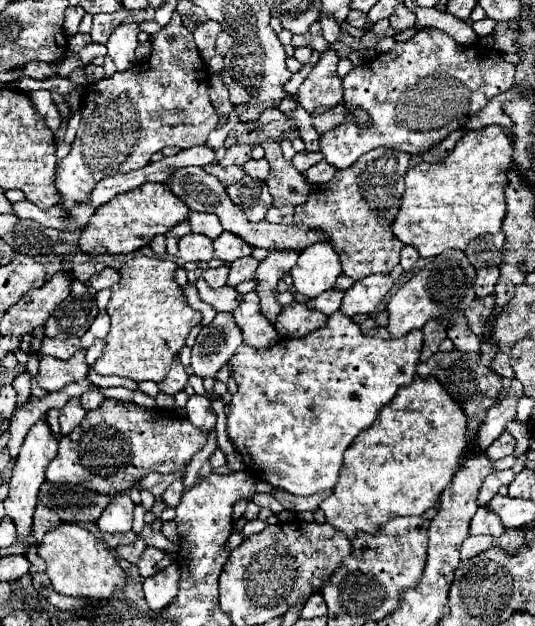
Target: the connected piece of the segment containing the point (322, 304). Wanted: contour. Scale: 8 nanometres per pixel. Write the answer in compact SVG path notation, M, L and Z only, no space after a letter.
M329 290L329 292L319 294L319 296L313 298L313 300L307 300L305 306L311 308L311 310L319 310L319 312L323 312L325 316L331 316L333 312L339 310L341 298L343 298L343 292L339 292L339 290Z

